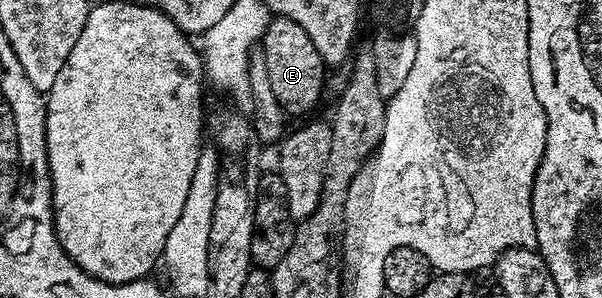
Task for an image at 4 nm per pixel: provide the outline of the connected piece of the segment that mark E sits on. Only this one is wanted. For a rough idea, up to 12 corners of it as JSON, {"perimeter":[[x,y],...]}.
{"perimeter":[[273,16],[262,38],[285,114],[310,112],[326,72],[310,35]]}

